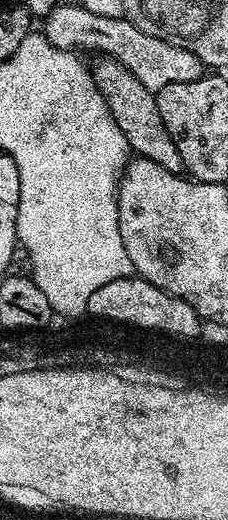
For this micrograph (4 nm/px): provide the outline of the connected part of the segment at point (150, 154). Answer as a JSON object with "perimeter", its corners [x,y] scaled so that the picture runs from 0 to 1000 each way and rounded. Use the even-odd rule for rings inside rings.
{"perimeter":[[[439,106],[421,115],[434,117],[395,125],[399,148],[417,152],[425,173],[443,173],[443,188],[461,188],[461,204],[478,204],[478,219],[496,219],[496,235],[513,235],[531,258],[548,258],[561,287],[592,300],[627,300],[654,312],[689,312],[689,319],[724,319],[724,327],[798,333],[794,296],[776,296],[776,281],[759,265],[741,265],[724,235],[706,235],[684,179],[618,165],[618,156],[487,108]]]}

